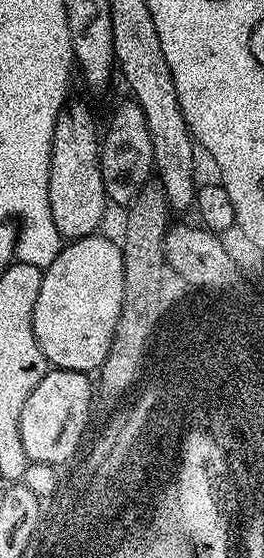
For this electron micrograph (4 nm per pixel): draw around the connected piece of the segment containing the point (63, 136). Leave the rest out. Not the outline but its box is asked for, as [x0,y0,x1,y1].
[48,101,108,239]

